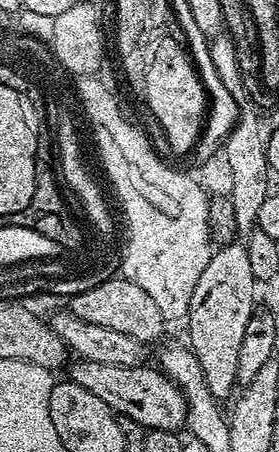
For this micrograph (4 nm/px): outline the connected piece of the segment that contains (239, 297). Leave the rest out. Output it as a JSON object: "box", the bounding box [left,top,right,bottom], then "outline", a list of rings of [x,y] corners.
{"box":[185,242,257,402],"outline":[[[236,242],[222,245],[218,250],[212,251],[209,266],[201,270],[201,278],[197,278],[197,286],[193,286],[193,294],[189,298],[189,310],[185,317],[187,336],[191,339],[189,347],[197,362],[201,362],[205,382],[219,402],[225,401],[231,391],[236,391],[241,337],[245,335],[245,326],[257,307],[255,288],[257,282],[249,266],[246,243]]]}

